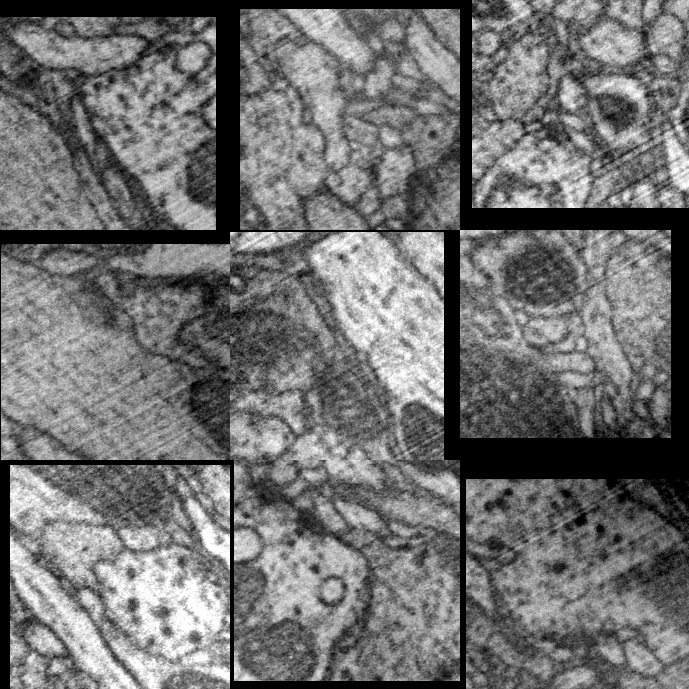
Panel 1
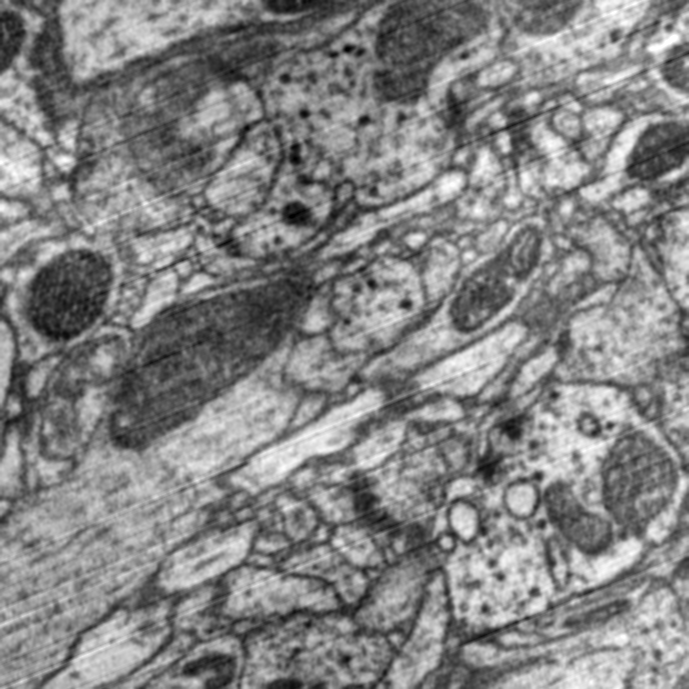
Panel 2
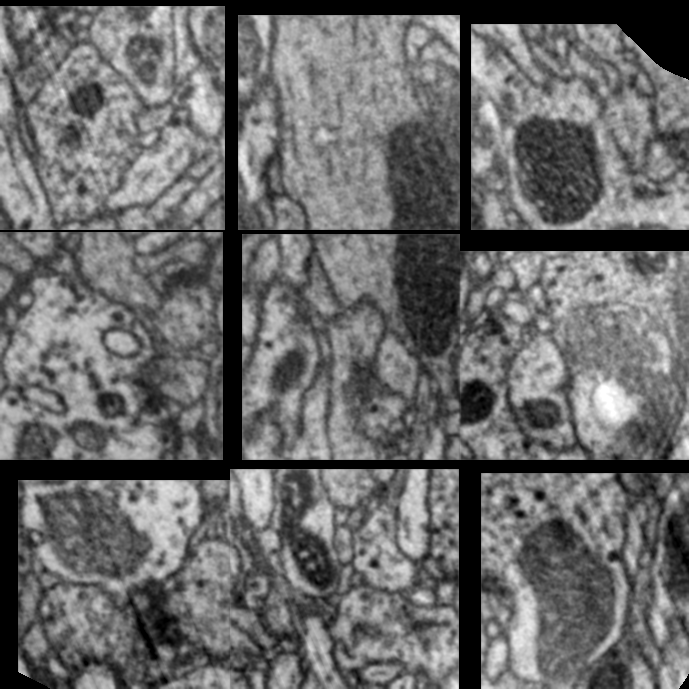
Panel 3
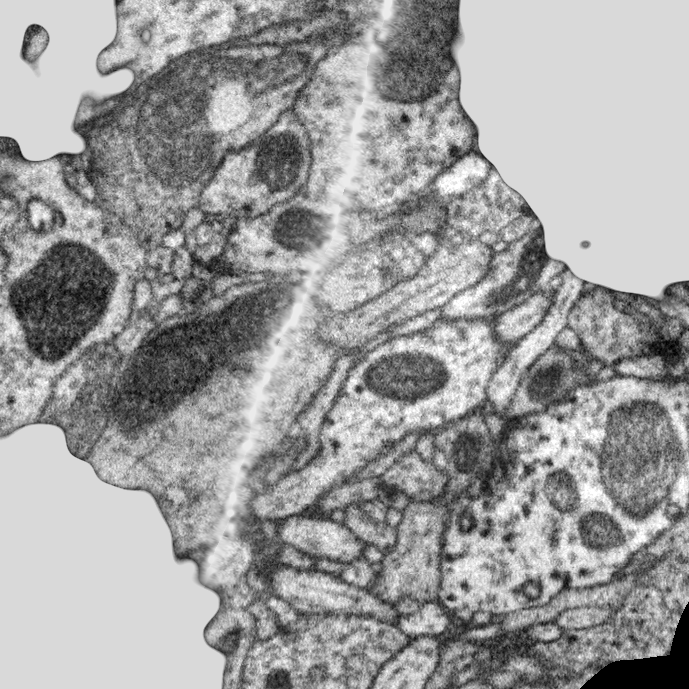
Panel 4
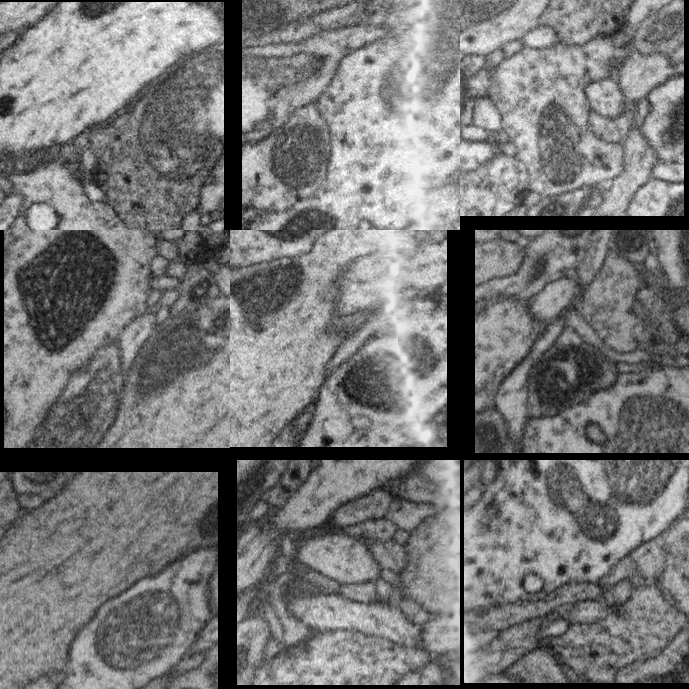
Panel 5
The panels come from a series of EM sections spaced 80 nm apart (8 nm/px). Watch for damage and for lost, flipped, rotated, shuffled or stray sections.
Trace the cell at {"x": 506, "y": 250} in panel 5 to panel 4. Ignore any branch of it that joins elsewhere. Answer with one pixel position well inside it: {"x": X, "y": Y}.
{"x": 450, "y": 270}

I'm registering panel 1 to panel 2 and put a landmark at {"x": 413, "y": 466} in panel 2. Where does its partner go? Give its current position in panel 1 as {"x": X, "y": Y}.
{"x": 24, "y": 676}

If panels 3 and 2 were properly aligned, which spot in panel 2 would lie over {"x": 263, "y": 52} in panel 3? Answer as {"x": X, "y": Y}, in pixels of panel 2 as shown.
{"x": 145, "y": 595}

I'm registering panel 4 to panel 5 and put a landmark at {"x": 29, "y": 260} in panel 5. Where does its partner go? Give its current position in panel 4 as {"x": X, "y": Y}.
{"x": 22, "y": 273}

